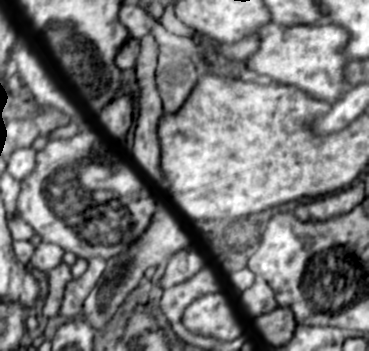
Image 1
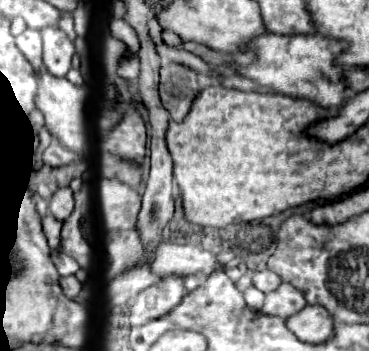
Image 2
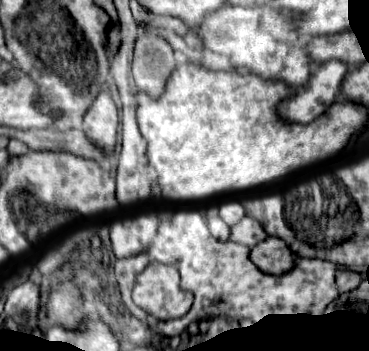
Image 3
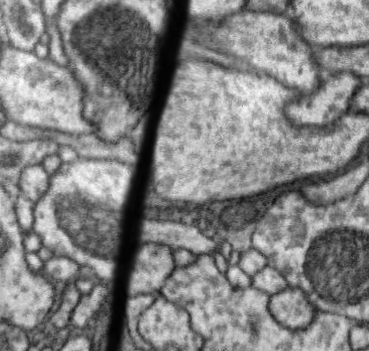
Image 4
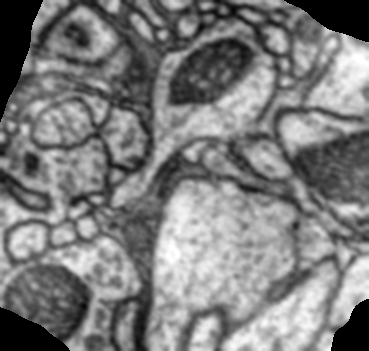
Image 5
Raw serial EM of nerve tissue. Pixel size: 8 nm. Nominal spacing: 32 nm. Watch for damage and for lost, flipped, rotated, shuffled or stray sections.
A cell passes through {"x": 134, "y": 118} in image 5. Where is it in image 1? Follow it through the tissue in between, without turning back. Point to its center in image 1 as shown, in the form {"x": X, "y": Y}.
{"x": 186, "y": 263}

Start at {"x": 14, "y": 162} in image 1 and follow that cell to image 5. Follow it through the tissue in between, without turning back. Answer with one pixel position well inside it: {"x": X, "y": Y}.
{"x": 272, "y": 37}

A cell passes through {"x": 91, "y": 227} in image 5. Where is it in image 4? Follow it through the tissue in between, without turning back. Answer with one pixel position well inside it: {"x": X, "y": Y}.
{"x": 253, "y": 263}

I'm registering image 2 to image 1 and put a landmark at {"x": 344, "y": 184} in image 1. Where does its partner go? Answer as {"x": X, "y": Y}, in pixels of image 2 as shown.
{"x": 358, "y": 188}

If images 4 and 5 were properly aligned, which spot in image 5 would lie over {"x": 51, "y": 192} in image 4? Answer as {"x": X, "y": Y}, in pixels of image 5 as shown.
{"x": 263, "y": 48}

